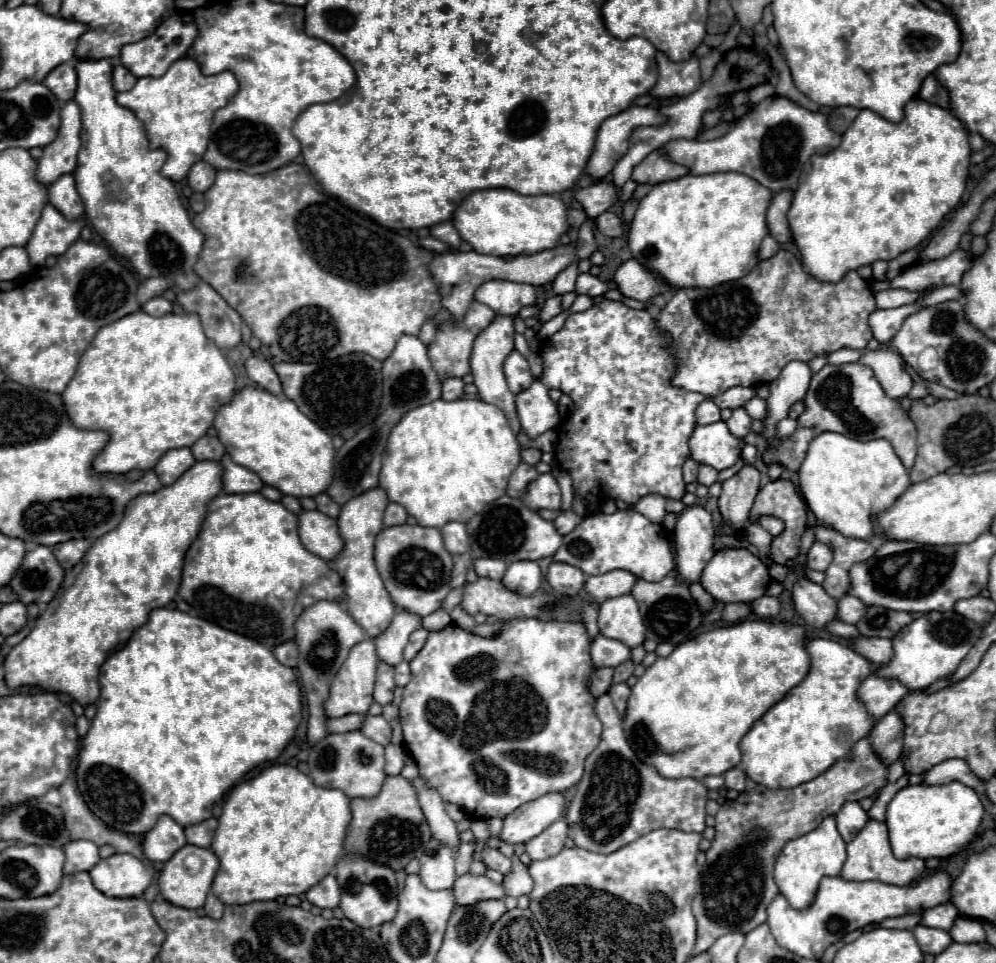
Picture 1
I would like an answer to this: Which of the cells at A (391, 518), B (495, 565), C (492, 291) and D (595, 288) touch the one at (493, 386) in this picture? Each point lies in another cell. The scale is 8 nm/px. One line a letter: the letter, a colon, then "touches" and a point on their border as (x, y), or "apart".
A: apart
B: apart
C: touches (505, 315)
D: apart

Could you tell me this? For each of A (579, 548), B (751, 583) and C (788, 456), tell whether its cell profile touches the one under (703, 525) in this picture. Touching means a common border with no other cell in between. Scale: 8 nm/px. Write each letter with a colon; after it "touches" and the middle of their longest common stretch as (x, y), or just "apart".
A: touches (674, 555)
B: touches (706, 565)
C: apart

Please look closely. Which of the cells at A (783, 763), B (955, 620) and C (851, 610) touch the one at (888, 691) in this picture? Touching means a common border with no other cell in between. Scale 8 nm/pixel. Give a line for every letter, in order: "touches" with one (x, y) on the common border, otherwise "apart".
A: touches (862, 701)
B: touches (892, 677)
C: apart

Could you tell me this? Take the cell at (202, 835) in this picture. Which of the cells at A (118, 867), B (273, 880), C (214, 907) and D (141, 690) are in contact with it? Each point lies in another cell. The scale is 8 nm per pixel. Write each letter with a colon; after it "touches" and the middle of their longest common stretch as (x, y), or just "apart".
A: apart
B: touches (214, 833)
C: apart
D: touches (198, 823)

